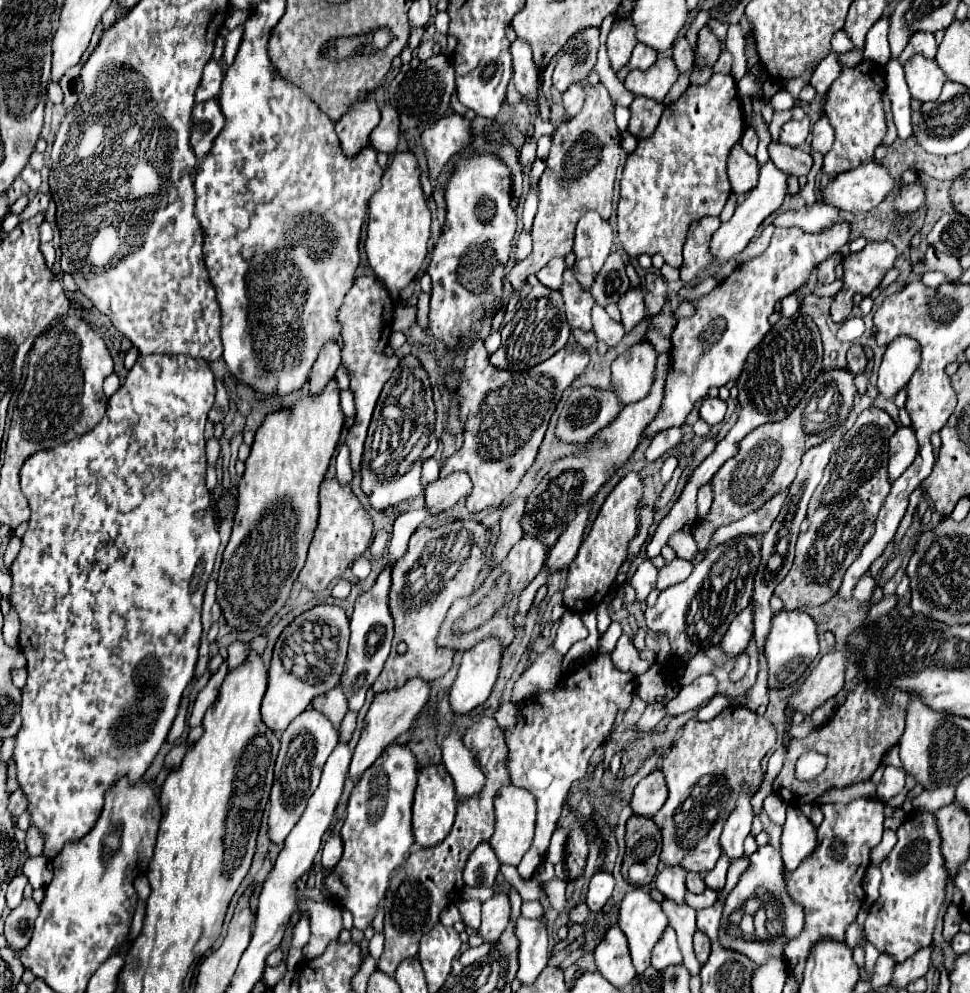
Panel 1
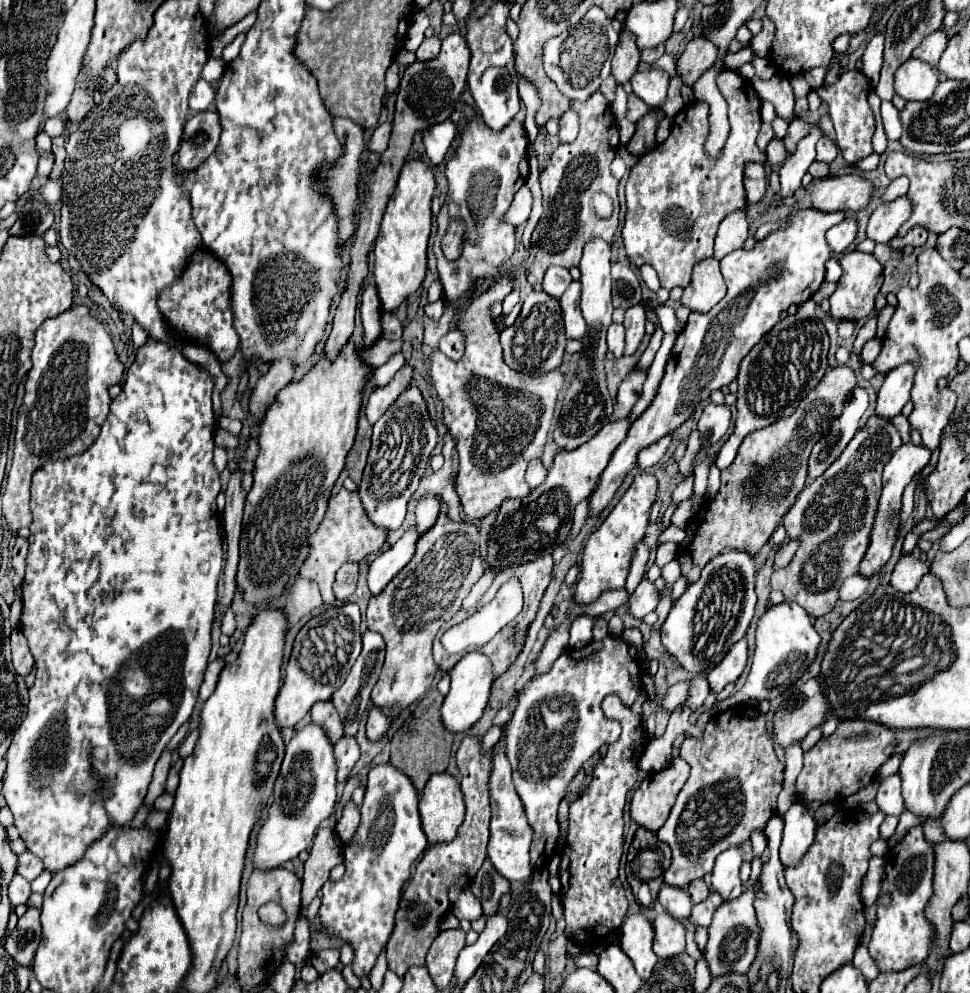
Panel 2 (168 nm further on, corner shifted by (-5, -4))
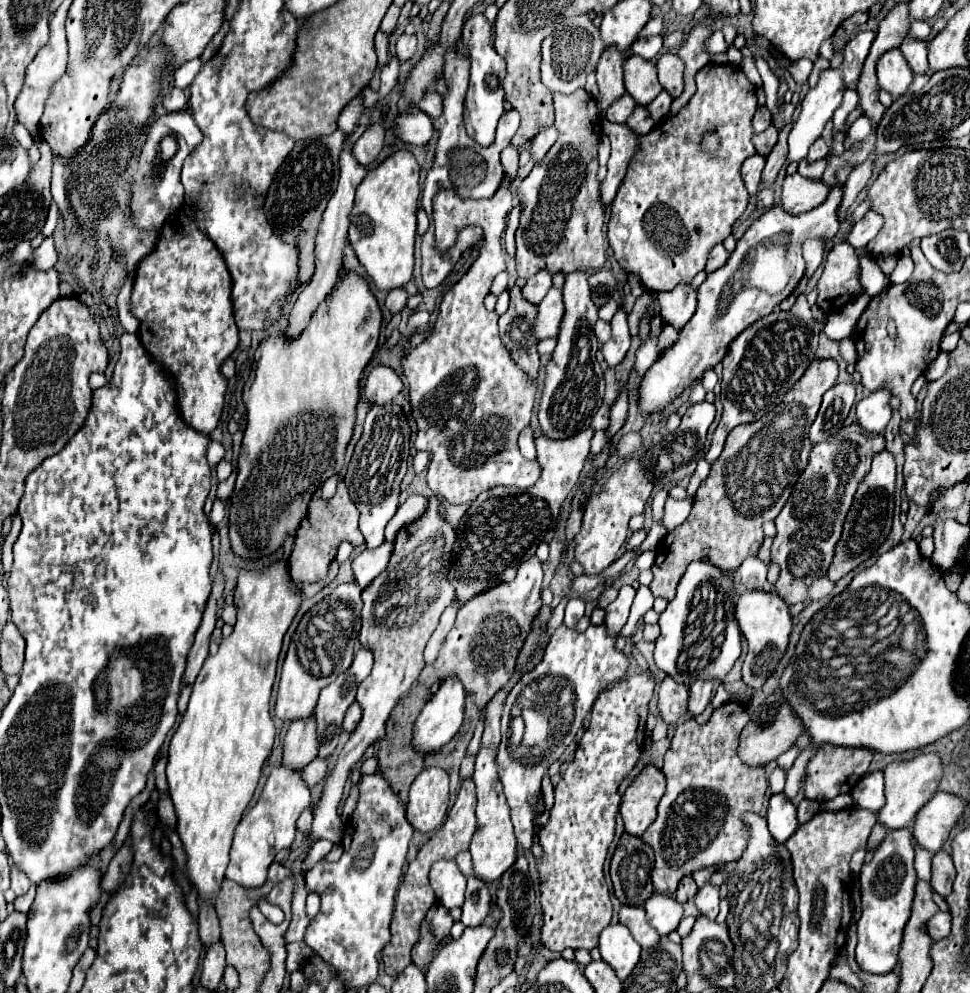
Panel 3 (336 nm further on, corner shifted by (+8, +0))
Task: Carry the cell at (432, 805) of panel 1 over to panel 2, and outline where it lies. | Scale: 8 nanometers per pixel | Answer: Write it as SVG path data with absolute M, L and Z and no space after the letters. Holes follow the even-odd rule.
M436 773L420 795L422 829L430 845L450 843L464 819L460 783L450 773Z

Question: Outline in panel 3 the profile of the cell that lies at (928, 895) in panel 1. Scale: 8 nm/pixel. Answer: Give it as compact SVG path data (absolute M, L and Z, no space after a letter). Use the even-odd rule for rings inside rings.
M889 831L873 859L863 865L859 873L863 893L863 915L857 921L857 949L855 961L867 973L889 973L899 957L903 929L911 917L911 903L915 895L915 869L913 869L913 841L911 831Z

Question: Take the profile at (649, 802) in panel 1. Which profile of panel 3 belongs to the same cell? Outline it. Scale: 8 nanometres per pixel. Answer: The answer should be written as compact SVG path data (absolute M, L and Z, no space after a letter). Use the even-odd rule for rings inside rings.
M649 765L643 773L627 787L621 797L621 817L625 823L625 831L629 835L643 835L645 829L657 817L657 805L665 793L665 775L661 769Z

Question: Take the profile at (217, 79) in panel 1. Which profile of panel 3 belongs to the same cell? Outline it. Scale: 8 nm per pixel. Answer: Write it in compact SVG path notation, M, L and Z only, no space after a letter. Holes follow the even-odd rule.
M173 87L173 89L169 89L169 91L165 93L165 97L161 99L161 105L163 105L163 109L165 109L167 113L173 113L173 111L181 111L181 109L187 105L187 99L189 99L187 91Z

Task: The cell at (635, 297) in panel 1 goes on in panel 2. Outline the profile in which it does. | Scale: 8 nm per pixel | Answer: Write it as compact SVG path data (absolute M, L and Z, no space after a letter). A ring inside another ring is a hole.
M634 305L634 307L626 309L626 319L624 319L626 349L624 349L624 355L632 355L638 349L638 345L644 337L644 325L646 325L646 315L644 315L642 305Z

